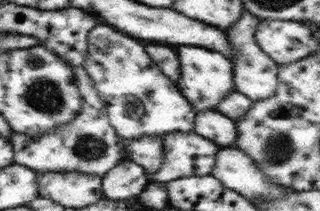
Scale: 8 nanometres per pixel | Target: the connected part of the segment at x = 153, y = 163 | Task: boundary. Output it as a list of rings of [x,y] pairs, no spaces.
[[[143,137],[123,140],[125,159],[139,164],[146,170],[146,174],[153,174],[163,166],[165,147],[161,137]]]

